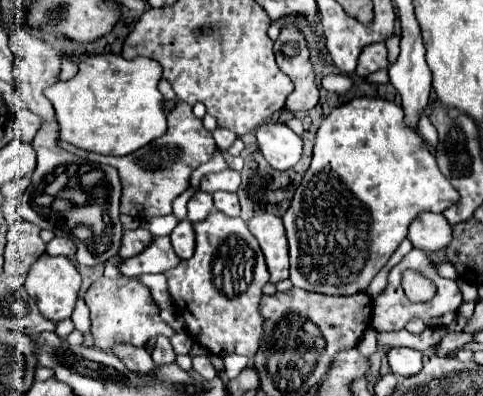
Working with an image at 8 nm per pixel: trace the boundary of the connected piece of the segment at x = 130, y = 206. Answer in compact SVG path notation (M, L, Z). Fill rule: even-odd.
M176 103L176 109L168 115L168 131L148 143L146 147L134 151L126 157L104 157L86 153L92 161L106 163L114 167L122 181L122 197L120 197L120 213L138 219L150 219L158 215L172 213L172 201L188 189L188 181L192 171L206 163L214 153L214 139L208 129L204 129L202 121L192 117L192 107L186 103Z

